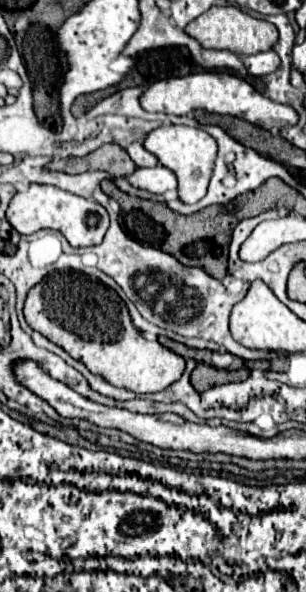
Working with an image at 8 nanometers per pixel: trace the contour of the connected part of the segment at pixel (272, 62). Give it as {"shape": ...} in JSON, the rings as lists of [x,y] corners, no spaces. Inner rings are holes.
{"shape":[[[266,50],[266,52],[248,56],[244,60],[244,66],[252,76],[266,76],[266,74],[272,74],[280,66],[280,58],[274,50]]]}

